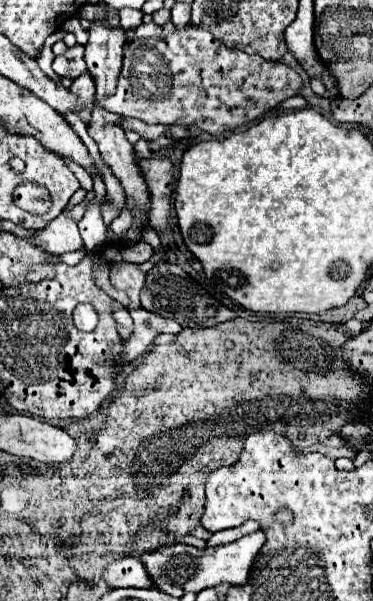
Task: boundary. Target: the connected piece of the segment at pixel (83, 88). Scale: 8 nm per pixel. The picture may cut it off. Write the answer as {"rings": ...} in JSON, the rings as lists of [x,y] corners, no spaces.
{"rings":[[[88,70],[72,82],[70,92],[74,92],[74,96],[78,96],[78,100],[86,104],[86,110],[78,112],[78,116],[82,118],[82,122],[88,124],[88,122],[90,122],[90,112],[92,112],[92,102],[94,102],[94,92],[96,92],[96,88],[94,88],[94,78],[90,76]]]}

